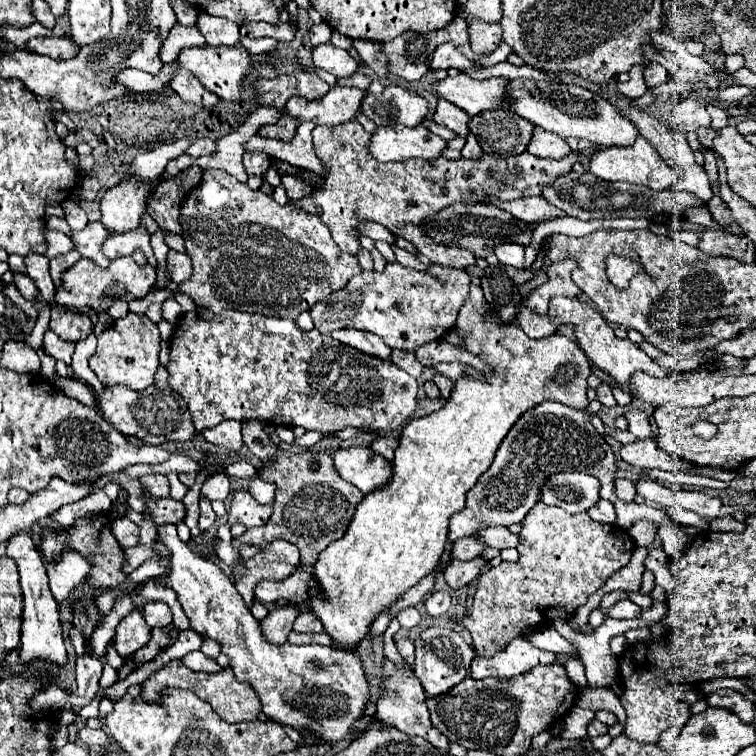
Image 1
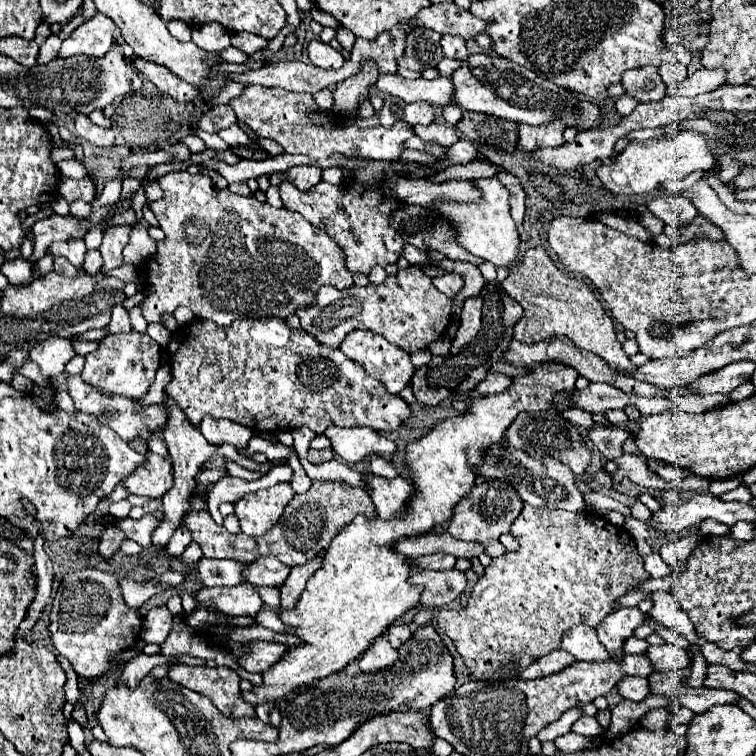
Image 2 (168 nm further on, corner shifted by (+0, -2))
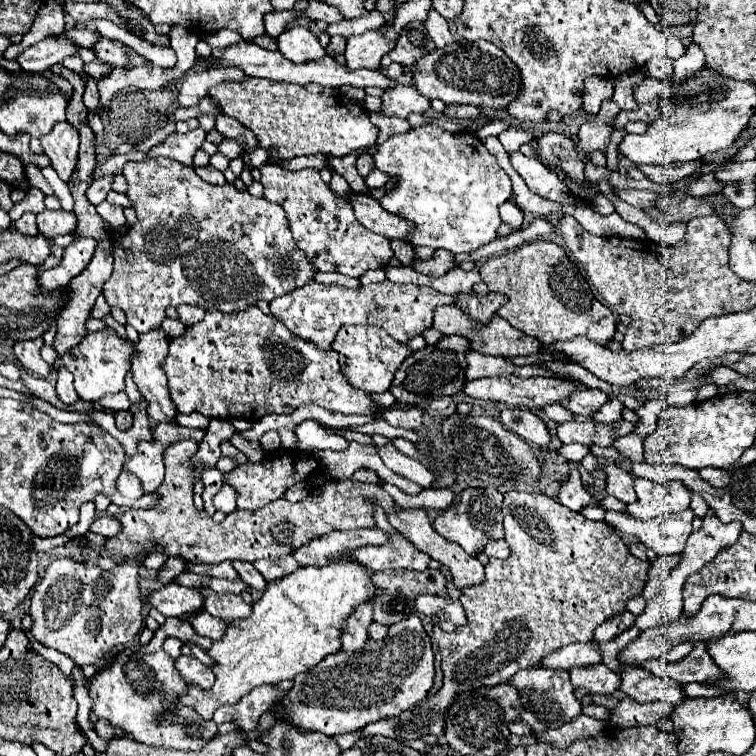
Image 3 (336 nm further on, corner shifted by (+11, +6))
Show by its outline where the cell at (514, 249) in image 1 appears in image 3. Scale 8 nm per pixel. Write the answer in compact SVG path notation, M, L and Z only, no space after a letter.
M424 124L410 132L390 136L378 146L374 158L376 170L388 174L396 180L396 186L384 194L380 200L382 208L412 222L414 230L408 234L408 244L412 248L430 246L444 248L448 252L472 252L496 238L496 230L502 224L498 216L498 206L512 196L512 184L508 174L500 168L496 158L486 150L484 142L470 132L448 132L436 124Z

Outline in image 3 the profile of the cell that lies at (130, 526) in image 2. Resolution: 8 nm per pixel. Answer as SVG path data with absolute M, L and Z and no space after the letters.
M100 516L96 518L92 524L90 524L90 532L94 534L100 534L100 536L106 536L106 538L112 538L120 532L120 524L116 518L110 518L110 516Z

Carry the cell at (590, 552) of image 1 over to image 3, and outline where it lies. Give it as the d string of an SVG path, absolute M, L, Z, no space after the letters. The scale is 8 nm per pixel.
M518 490L504 492L502 514L506 542L512 550L510 558L490 558L490 562L486 564L486 582L462 590L460 602L466 610L466 626L458 628L456 632L444 632L442 628L434 628L434 638L442 654L442 688L432 698L422 702L422 706L418 704L416 708L406 710L398 718L386 718L368 724L366 728L362 728L362 736L380 734L396 740L416 740L426 734L442 736L444 716L452 706L456 694L470 692L480 686L496 686L508 682L518 670L538 668L540 660L544 660L548 652L554 652L556 648L574 642L592 640L594 630L604 620L622 614L626 610L626 602L632 596L642 594L650 564L634 558L628 552L626 544L620 540L620 536L606 522L586 520L582 514L568 510L550 496Z

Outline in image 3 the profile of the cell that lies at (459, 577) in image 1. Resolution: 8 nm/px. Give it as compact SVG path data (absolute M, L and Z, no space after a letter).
M426 568L424 572L412 572L412 570L384 570L372 574L374 586L382 590L382 594L374 596L374 622L392 626L404 618L408 618L414 610L414 600L420 594L442 594L446 578L440 574L440 570Z

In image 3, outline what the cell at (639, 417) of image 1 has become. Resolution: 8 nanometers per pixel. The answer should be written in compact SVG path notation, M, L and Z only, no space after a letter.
M584 390L584 392L576 392L576 396L572 396L572 400L568 400L568 404L560 404L566 410L570 410L572 414L594 414L602 404L606 404L606 394L602 394L600 390Z

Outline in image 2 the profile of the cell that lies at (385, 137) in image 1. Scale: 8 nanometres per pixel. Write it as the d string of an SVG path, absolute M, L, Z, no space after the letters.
M253 84L251 88L245 88L245 92L231 100L231 108L235 110L237 118L253 128L257 136L273 138L277 140L285 152L289 154L305 154L309 158L327 158L333 152L341 152L345 156L359 156L359 158L371 158L371 160L397 160L403 154L403 144L415 134L411 124L397 122L393 128L367 128L359 130L357 126L341 128L341 124L333 118L327 126L315 126L307 120L309 112L319 110L311 94L297 94L287 92L283 88L263 88L259 84Z

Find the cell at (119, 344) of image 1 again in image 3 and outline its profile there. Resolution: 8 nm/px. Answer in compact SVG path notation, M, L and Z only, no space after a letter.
M112 328L104 332L86 334L82 342L68 354L62 356L62 366L74 374L74 388L82 400L96 402L104 394L124 390L124 376L130 370L130 360L134 356L134 344L118 338Z

